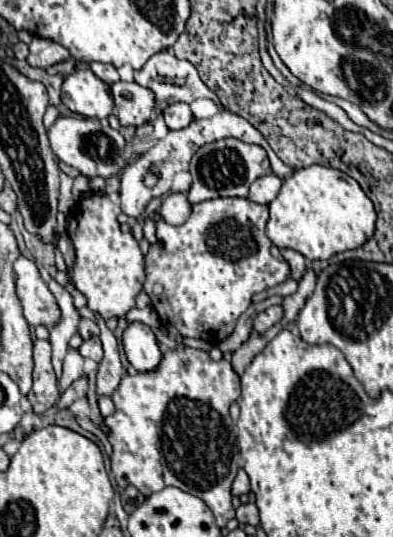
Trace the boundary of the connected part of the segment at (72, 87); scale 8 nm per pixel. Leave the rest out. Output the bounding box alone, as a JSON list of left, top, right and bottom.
[61,69,113,119]

